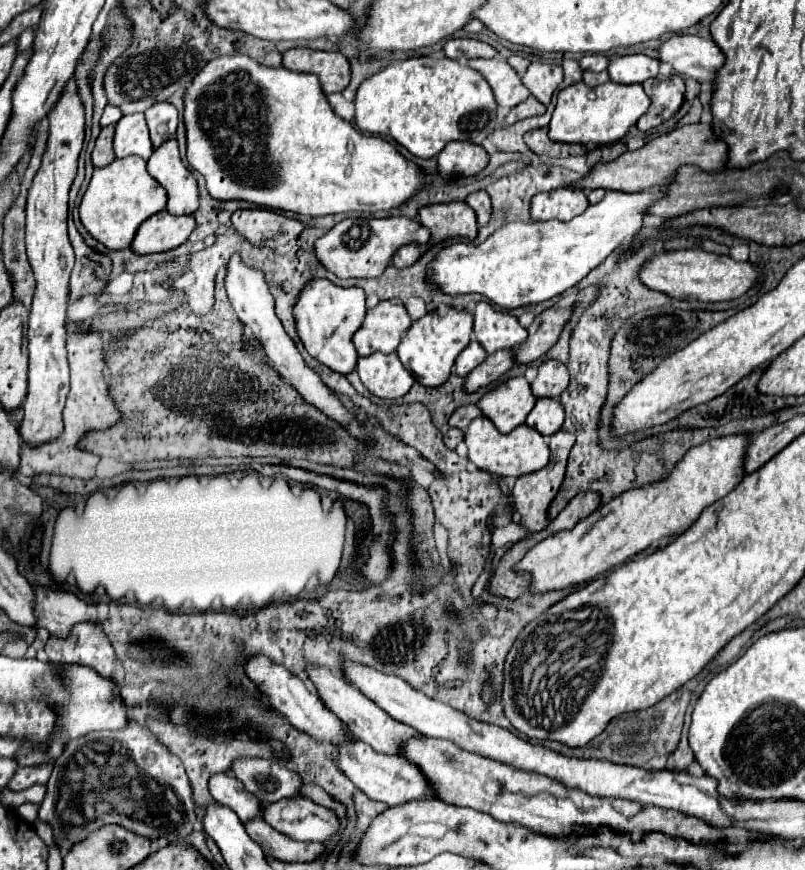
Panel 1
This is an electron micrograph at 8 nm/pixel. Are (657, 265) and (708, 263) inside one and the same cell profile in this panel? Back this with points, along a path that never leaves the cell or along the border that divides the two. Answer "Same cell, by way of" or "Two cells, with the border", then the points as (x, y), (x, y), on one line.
Same cell, by way of (671, 258)

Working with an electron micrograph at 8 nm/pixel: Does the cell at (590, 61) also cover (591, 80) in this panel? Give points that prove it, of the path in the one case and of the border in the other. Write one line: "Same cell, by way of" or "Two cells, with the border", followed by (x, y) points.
Two cells, with the border (583, 71), (607, 71)

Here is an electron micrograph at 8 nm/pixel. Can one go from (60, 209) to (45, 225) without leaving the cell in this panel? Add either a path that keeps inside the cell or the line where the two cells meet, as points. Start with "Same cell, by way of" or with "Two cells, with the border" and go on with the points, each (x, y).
Same cell, by way of (51, 213)

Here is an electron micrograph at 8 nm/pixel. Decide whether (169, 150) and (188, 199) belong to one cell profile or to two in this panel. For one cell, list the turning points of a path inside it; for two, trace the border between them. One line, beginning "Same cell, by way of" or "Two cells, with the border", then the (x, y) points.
Same cell, by way of (173, 178)

